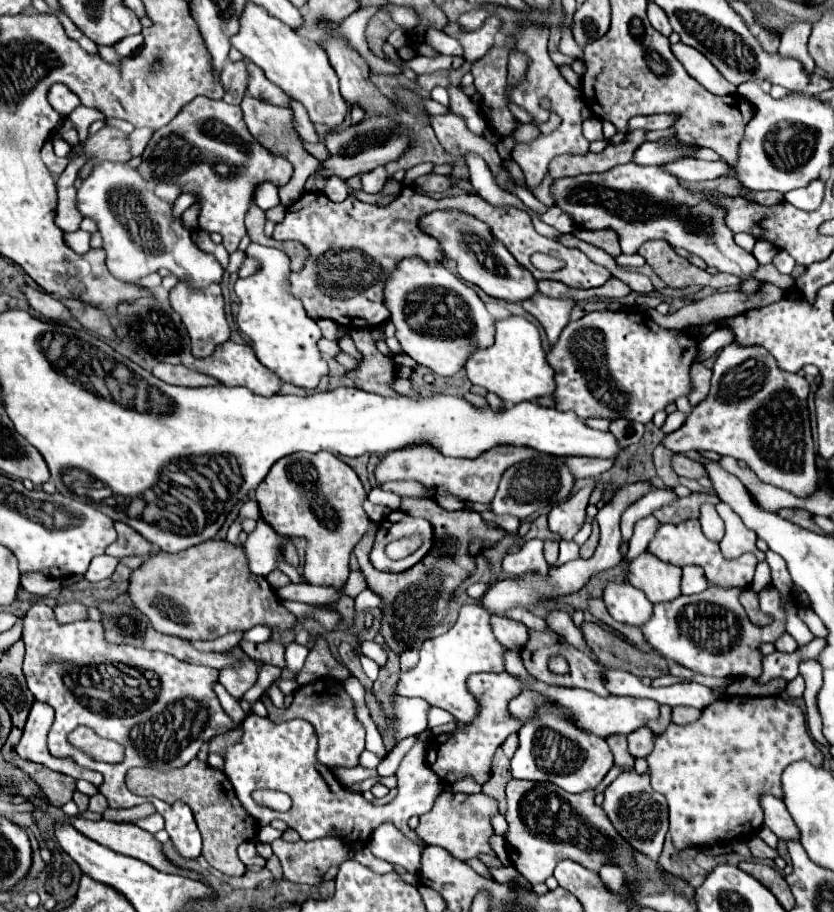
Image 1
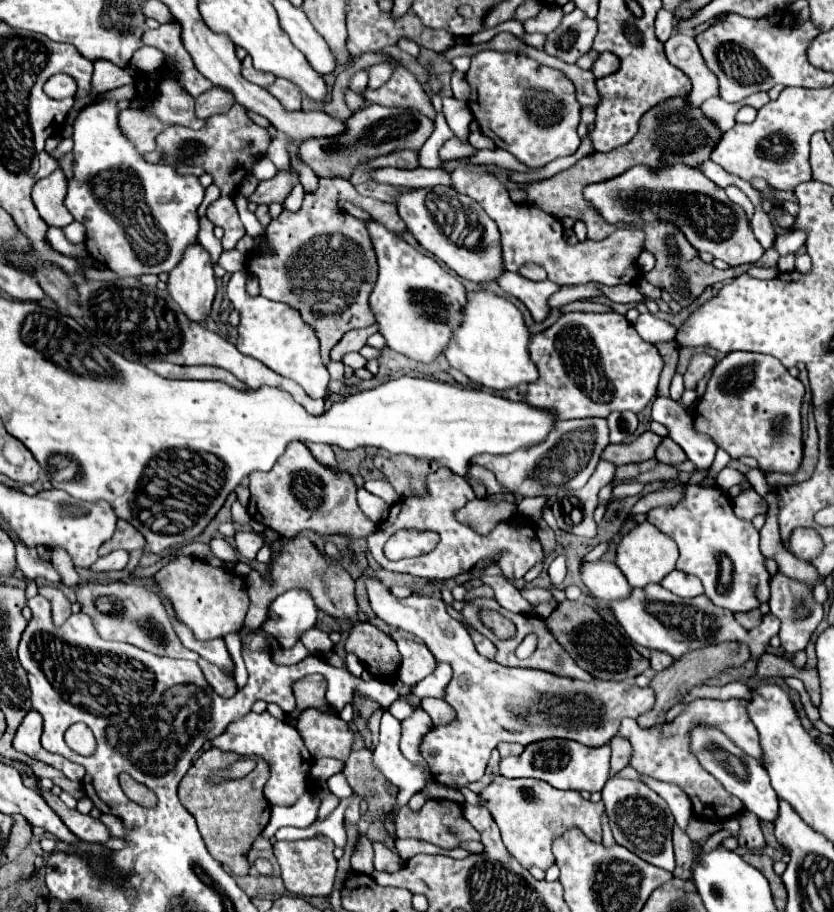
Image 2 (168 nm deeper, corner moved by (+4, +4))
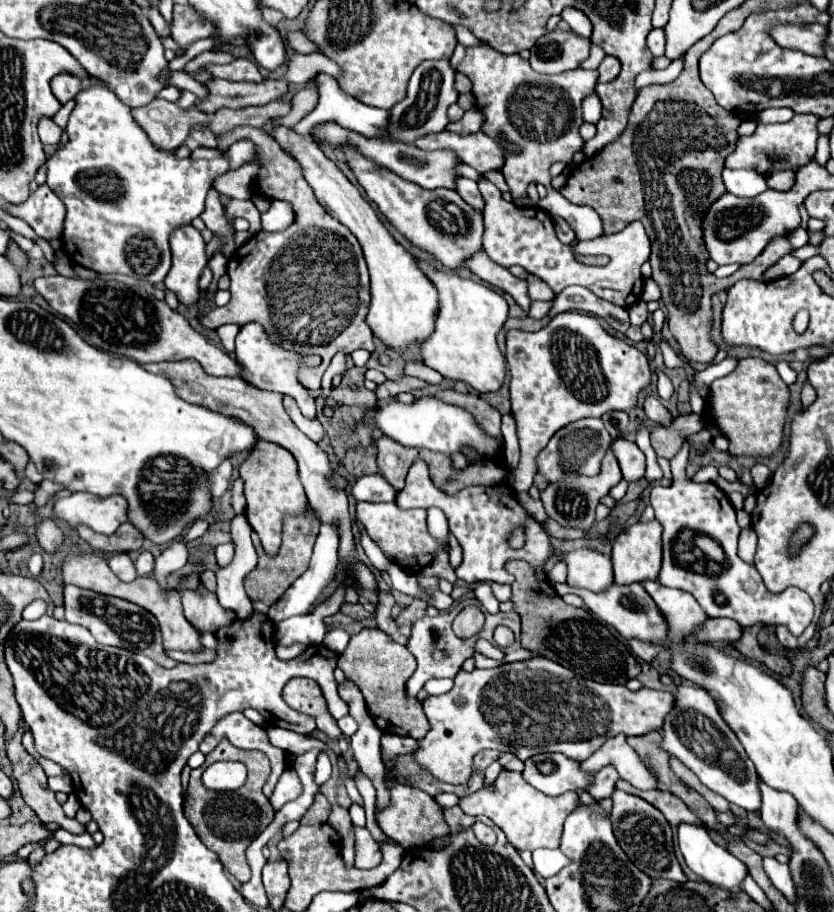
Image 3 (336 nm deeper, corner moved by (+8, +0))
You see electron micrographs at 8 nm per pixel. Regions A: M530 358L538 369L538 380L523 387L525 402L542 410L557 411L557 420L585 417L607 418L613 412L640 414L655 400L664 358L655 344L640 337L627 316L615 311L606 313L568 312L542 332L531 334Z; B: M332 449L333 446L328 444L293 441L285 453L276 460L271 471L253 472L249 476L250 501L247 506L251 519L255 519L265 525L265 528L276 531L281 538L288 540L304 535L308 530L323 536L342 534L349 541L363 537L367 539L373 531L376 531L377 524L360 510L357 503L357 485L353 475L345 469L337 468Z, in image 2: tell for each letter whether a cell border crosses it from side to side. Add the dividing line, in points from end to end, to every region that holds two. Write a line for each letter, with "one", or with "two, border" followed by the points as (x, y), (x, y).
A: one
B: two, border (305, 442), (310, 453), (319, 462), (336, 468)

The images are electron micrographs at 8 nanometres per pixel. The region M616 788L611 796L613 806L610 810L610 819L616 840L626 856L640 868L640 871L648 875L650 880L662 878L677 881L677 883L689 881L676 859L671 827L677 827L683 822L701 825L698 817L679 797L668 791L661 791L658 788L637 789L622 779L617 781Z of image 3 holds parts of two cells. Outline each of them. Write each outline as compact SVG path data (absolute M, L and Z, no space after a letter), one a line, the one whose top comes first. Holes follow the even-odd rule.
M622 779L617 781L616 788L648 801L653 807L656 807L656 810L661 811L671 826L677 827L678 824L683 822L701 825L698 817L673 793L661 791L658 788L650 790L637 789L637 787Z
M616 789L612 793L611 801L613 806L610 810L610 819L614 835L632 863L635 863L640 871L648 875L650 880L662 878L677 881L677 883L689 881L688 876L678 863L678 859L676 859L672 843L672 826L666 821L661 811L656 810L656 807L653 807L645 799L631 793L625 793L621 789Z

